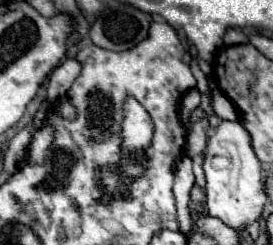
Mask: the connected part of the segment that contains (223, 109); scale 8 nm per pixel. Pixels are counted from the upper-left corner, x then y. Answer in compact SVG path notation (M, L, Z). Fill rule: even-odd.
M213 90L213 110L221 120L239 120L235 104L223 94L223 90Z

